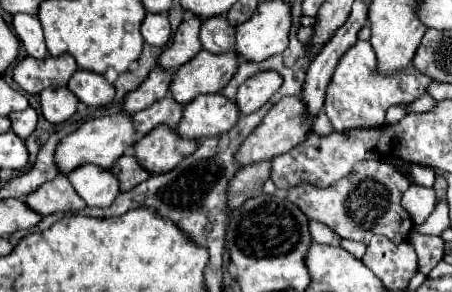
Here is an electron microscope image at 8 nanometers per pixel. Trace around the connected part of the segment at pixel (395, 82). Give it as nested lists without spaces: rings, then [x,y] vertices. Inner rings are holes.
[[[357,40],[356,44],[344,53],[344,57],[340,59],[334,71],[334,77],[326,91],[324,111],[330,123],[334,125],[334,131],[338,133],[354,129],[354,127],[370,129],[384,123],[384,115],[388,107],[400,105],[400,103],[412,103],[418,97],[426,95],[426,89],[430,87],[430,83],[434,83],[434,79],[420,73],[414,67],[400,69],[392,75],[382,75],[378,71],[378,59],[370,42]]]

